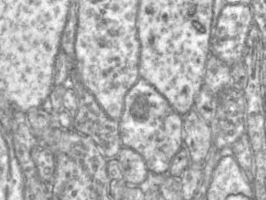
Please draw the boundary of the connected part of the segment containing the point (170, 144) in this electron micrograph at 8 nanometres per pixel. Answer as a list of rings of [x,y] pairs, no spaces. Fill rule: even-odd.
[[[139,78],[125,95],[118,122],[122,145],[139,153],[150,173],[168,174],[173,157],[184,145],[183,116],[151,84]]]

